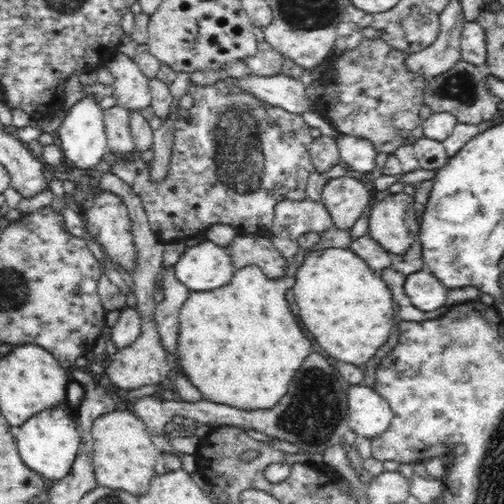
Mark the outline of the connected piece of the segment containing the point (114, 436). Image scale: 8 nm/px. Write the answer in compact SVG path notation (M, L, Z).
M114 410L96 418L92 436L94 436L92 466L98 485L124 489L138 497L148 492L152 477L157 473L154 470L159 452L152 443L146 423L130 411Z

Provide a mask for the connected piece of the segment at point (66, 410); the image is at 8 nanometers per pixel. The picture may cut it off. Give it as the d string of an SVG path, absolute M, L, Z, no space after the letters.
M64 400L55 407L44 408L28 417L24 424L15 429L16 444L20 448L22 460L40 476L46 476L44 480L47 483L60 480L72 468L81 443L78 424L76 412L72 412Z

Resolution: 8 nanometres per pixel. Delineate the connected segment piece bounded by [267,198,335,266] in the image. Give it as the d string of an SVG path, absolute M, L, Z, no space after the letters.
M284 199L276 203L273 212L274 224L267 233L268 238L275 244L275 248L284 257L288 266L295 262L296 255L301 252L298 240L304 234L324 234L335 226L322 200Z

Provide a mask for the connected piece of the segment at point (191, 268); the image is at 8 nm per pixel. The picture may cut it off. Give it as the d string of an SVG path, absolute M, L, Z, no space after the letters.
M210 241L187 248L173 266L176 278L189 291L208 292L222 288L235 271L227 250Z

